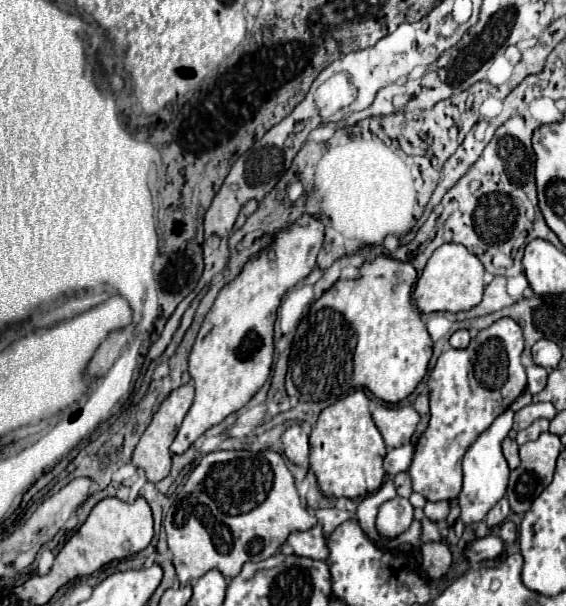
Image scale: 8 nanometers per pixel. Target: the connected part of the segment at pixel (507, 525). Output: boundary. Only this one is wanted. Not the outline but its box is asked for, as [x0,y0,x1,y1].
[499,520,517,544]

